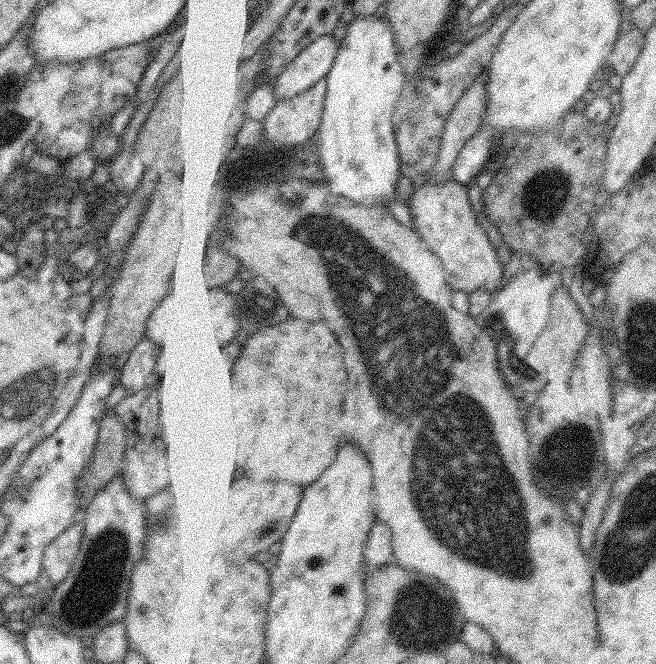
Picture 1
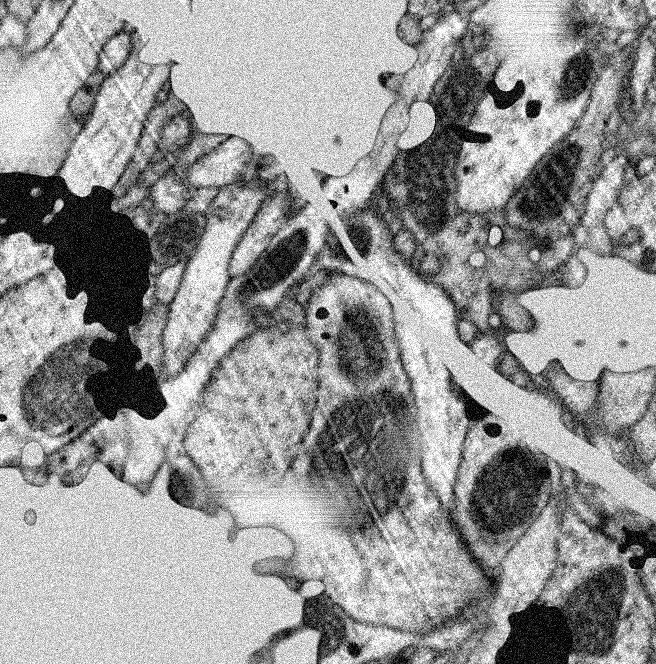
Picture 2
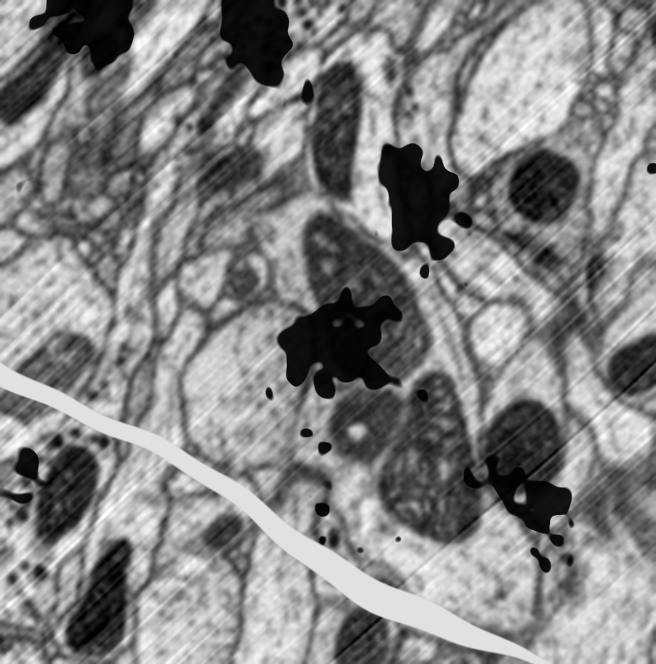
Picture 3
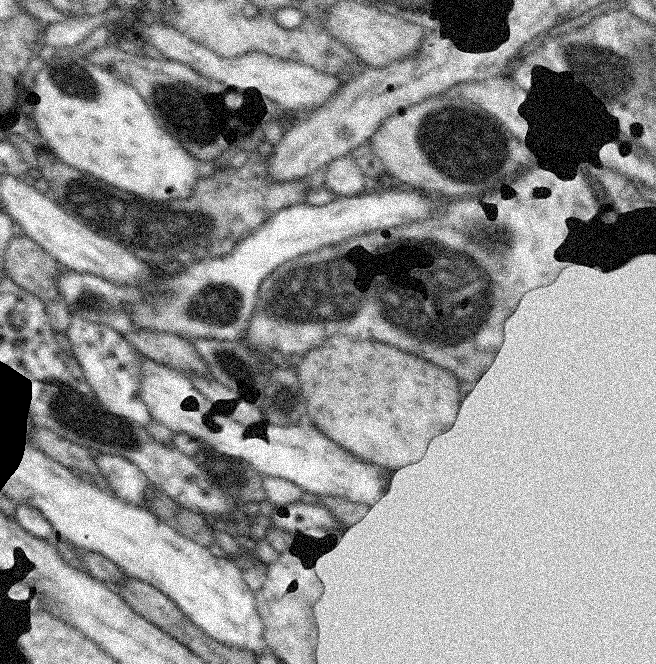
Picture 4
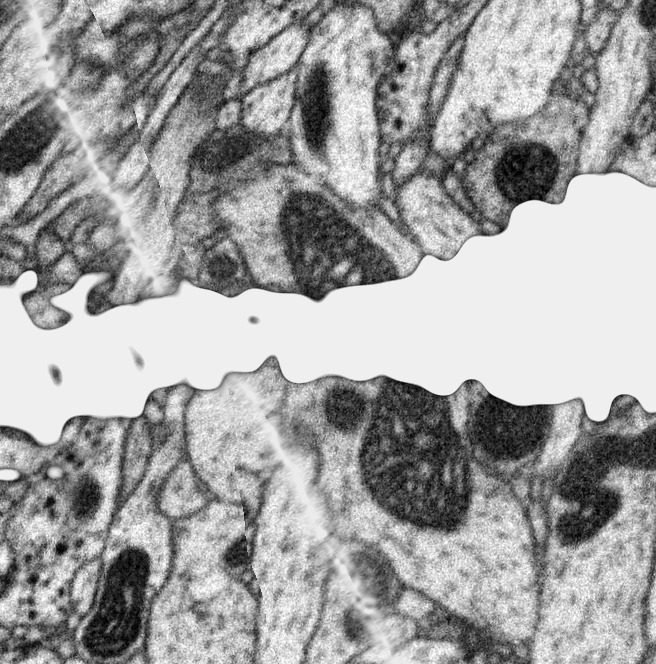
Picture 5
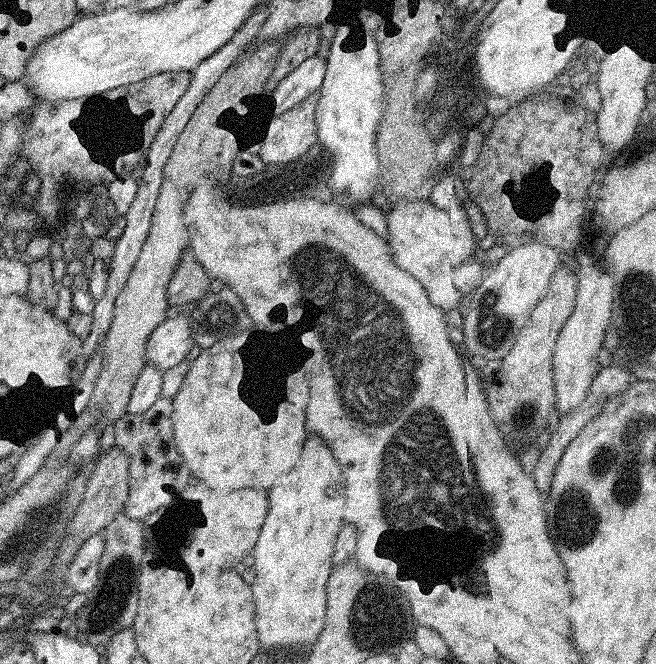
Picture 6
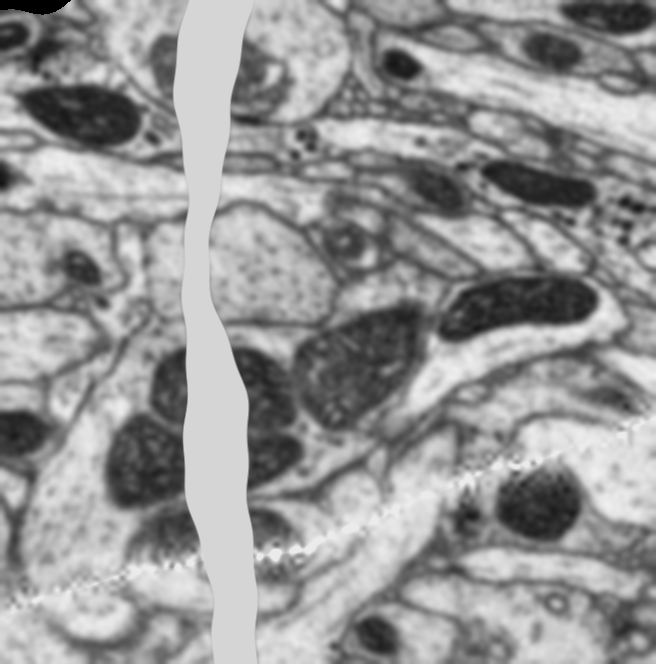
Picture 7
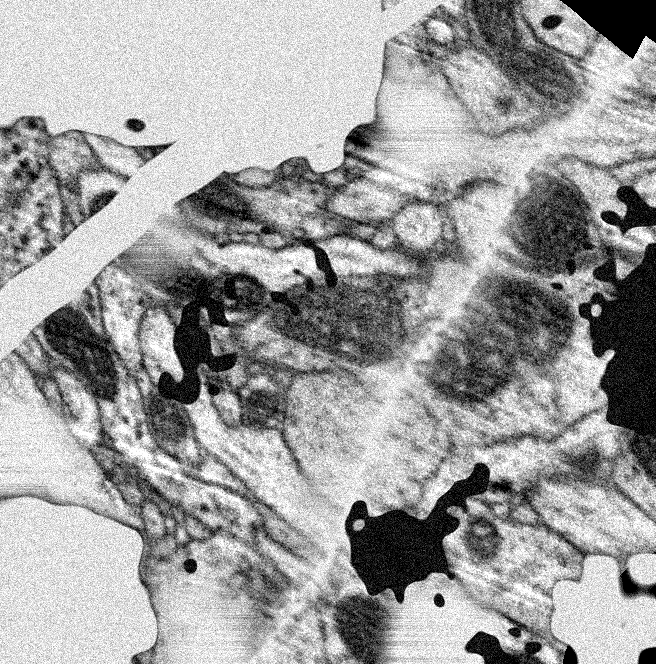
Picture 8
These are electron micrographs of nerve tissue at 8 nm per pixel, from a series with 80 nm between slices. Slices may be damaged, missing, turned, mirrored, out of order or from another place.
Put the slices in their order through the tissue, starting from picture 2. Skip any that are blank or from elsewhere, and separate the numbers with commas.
2, 4, 8, 7, 3, 5, 1, 6

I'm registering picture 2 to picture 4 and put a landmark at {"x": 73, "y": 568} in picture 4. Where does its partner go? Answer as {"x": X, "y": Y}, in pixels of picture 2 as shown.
{"x": 68, "y": 92}

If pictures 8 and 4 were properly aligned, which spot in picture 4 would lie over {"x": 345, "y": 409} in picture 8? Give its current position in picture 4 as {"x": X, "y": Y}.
{"x": 355, "y": 378}

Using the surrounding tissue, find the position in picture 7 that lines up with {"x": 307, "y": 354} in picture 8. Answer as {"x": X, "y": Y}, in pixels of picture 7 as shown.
{"x": 349, "y": 320}

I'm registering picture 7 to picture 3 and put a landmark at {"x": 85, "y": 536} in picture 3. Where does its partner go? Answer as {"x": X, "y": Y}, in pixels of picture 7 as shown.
{"x": 60, "y": 142}

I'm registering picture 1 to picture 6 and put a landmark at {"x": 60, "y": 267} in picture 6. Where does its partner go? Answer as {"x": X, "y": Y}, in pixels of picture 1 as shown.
{"x": 53, "y": 252}

